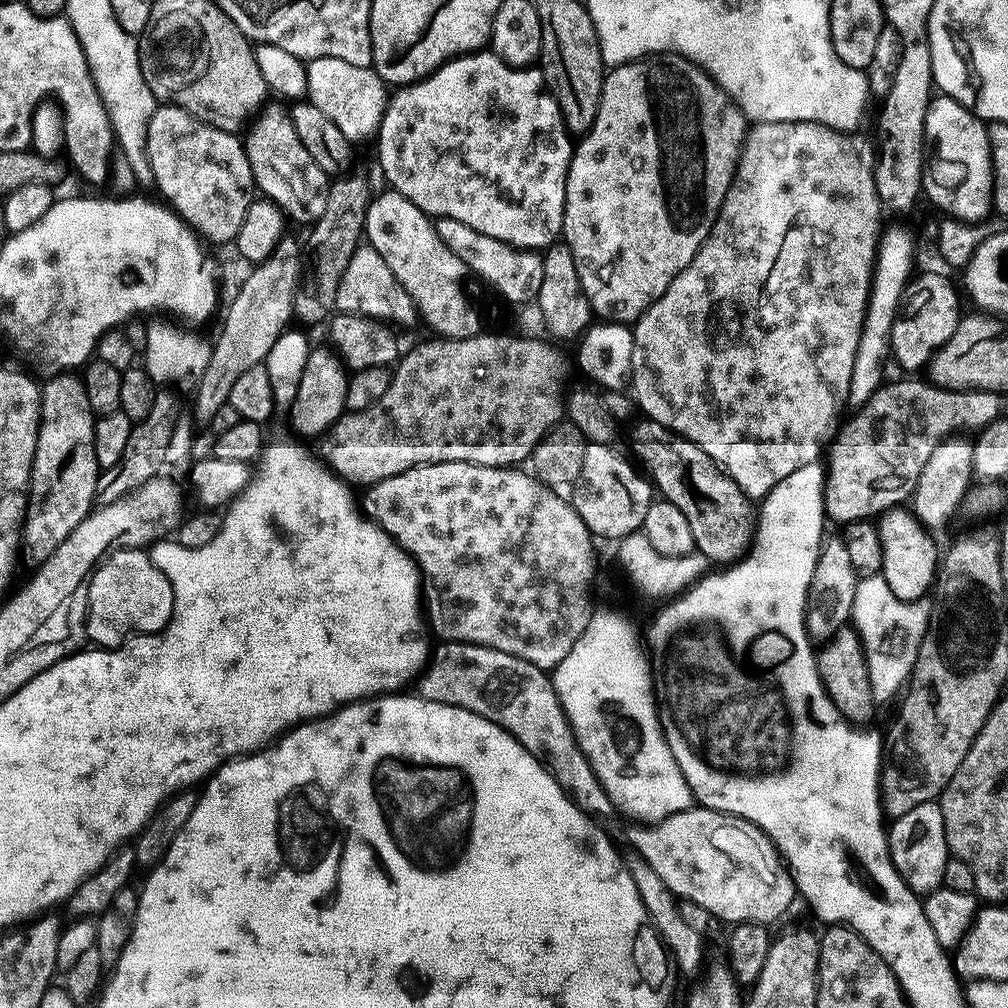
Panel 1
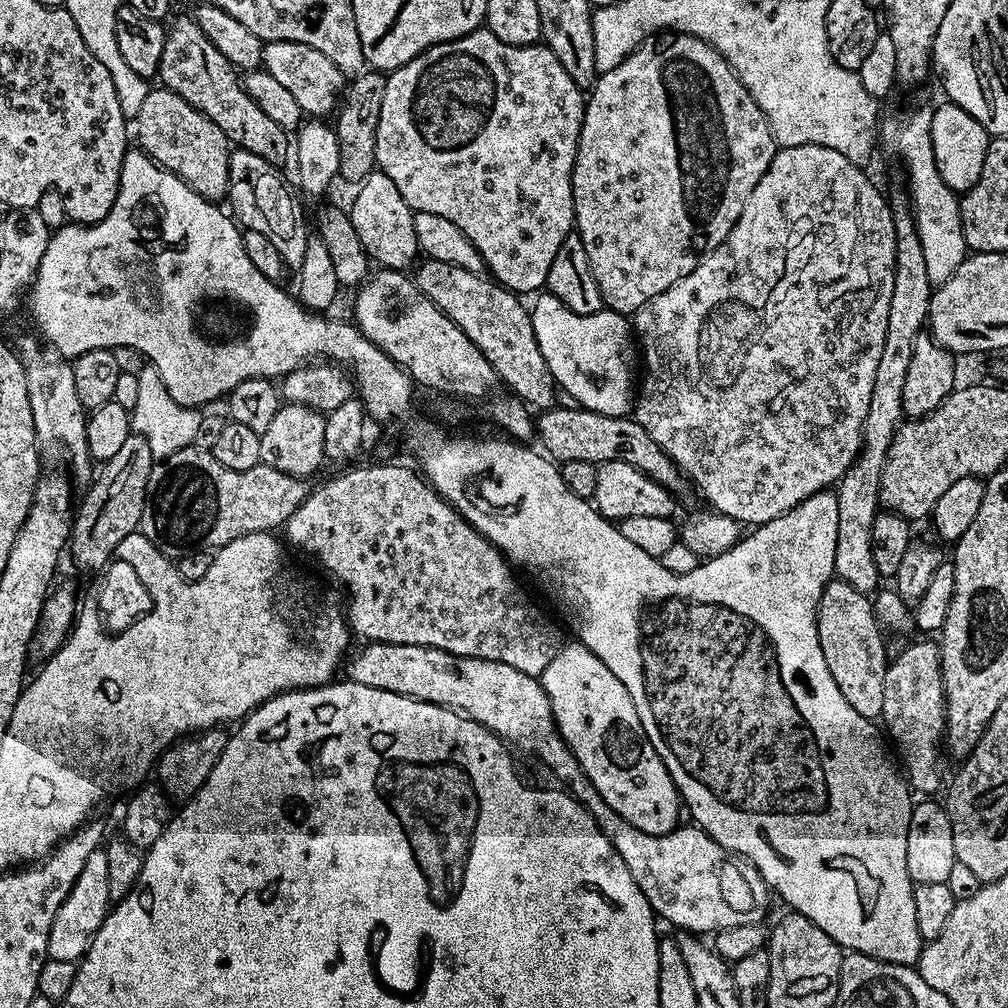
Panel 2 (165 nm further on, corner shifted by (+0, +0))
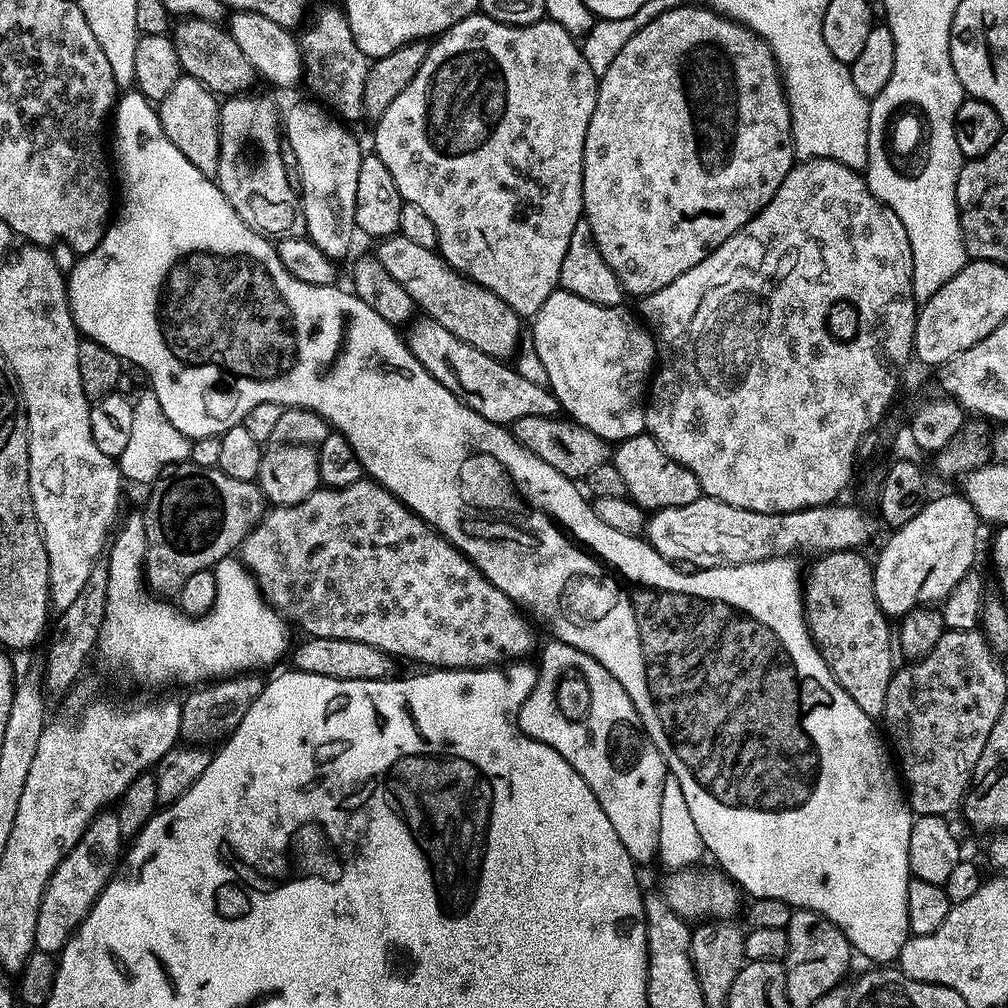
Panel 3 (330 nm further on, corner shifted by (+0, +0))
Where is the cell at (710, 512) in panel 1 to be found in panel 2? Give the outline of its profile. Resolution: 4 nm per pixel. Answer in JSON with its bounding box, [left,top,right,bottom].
[534,406,698,505]

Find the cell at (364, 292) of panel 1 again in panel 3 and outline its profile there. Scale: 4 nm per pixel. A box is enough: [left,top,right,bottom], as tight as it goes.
[406,318,561,426]

